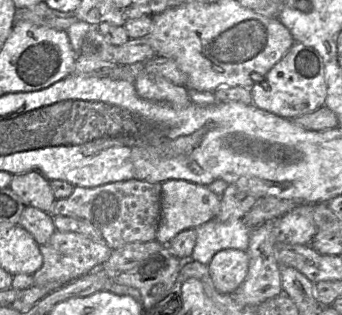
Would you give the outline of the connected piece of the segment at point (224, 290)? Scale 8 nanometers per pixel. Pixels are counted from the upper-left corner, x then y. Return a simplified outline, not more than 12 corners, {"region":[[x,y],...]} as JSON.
{"region":[[224,249],[208,264],[215,289],[234,293],[246,278],[246,251]]}

